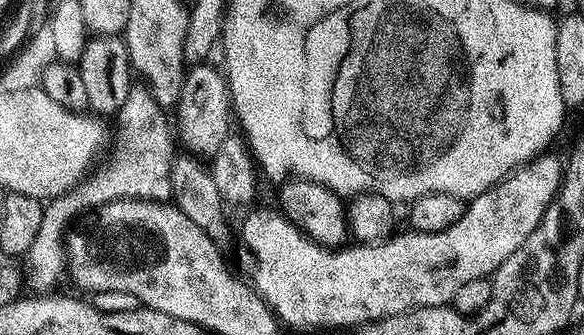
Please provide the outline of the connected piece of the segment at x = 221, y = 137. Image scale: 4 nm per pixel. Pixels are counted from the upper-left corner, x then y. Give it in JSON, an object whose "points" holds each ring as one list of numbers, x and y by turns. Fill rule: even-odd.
{"points":[[210,64,192,67,186,73,181,84,181,95,175,107,175,130,179,135,179,142,186,146,193,154,202,154,205,160,212,159,214,154,230,137,229,118,231,122,231,99,227,78,220,69]]}

